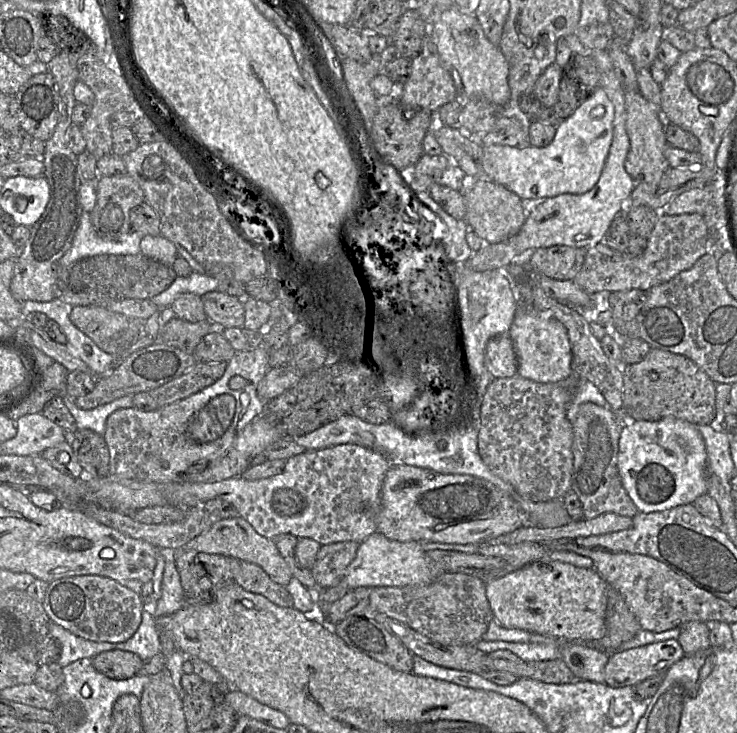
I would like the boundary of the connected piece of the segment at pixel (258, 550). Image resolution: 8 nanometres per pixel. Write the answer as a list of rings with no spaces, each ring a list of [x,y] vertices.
[[[242,517],[212,519],[208,528],[188,541],[185,549],[191,549],[207,554],[220,554],[238,558],[260,566],[277,584],[286,586],[293,576],[286,560],[280,554],[272,539],[258,534],[255,529]]]

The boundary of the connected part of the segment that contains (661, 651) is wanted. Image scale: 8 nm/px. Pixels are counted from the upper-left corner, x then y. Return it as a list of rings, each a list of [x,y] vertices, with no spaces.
[[[674,639],[609,653],[605,683],[613,688],[636,686],[652,677],[665,675],[684,656],[681,645]]]

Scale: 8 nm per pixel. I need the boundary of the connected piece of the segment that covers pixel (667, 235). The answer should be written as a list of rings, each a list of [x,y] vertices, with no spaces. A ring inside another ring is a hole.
[[[660,214],[647,238],[647,248],[642,255],[629,256],[600,242],[586,250],[583,266],[574,282],[590,295],[606,296],[611,292],[631,289],[648,291],[690,269],[708,253],[708,234],[708,228],[700,214]]]

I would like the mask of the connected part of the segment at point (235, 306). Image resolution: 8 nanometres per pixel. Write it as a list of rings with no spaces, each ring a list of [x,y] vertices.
[[[217,290],[207,292],[201,297],[207,319],[214,327],[219,329],[243,327],[245,320],[243,298]]]

